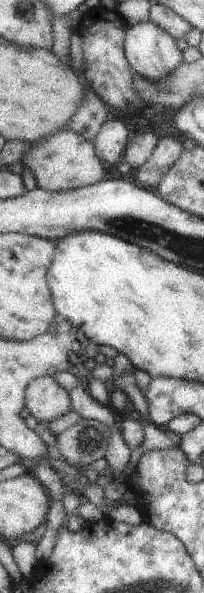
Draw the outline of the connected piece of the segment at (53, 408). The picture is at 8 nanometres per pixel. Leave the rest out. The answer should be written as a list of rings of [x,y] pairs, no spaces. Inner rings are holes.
[[[38,376],[29,381],[23,391],[23,404],[30,415],[42,423],[64,415],[70,406],[68,393],[52,376]]]

